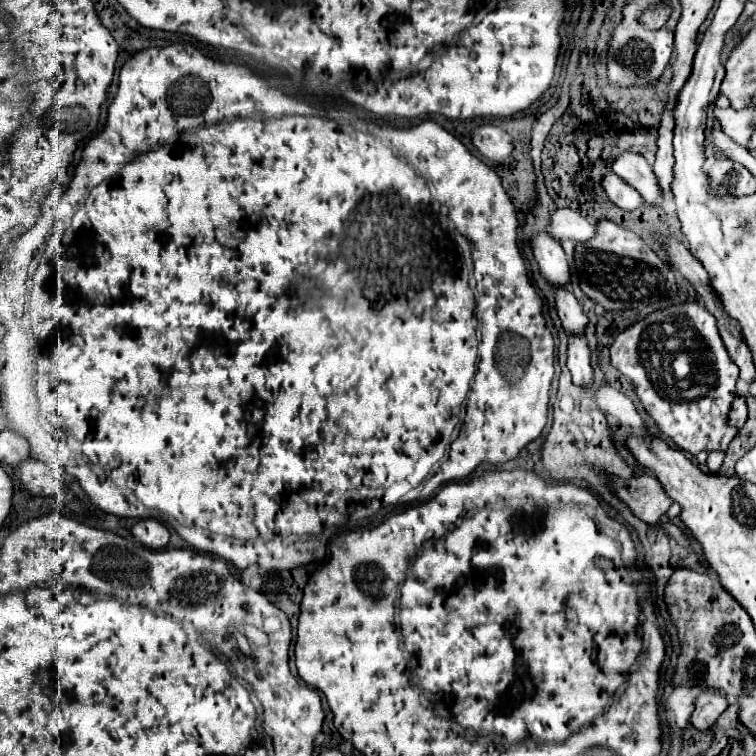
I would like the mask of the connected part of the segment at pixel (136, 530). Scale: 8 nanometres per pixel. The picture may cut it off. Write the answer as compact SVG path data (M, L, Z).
M140 519L138 523L132 525L130 531L134 539L148 549L164 549L170 539L168 529L156 519Z

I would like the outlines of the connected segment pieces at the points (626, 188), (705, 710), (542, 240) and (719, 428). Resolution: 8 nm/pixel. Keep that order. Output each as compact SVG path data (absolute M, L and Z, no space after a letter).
M608 173L604 177L604 191L606 191L608 199L614 201L624 211L634 211L634 209L638 209L644 203L640 193L636 189L632 189L628 183L624 183L614 173Z
M704 689L702 695L696 699L696 709L692 713L692 725L700 731L710 729L716 719L722 715L722 711L726 711L728 707L728 699L722 691L718 689Z
M540 233L532 239L532 251L540 265L540 273L546 277L546 281L552 287L570 287L572 273L566 263L566 255L562 245L550 237L548 233Z
M688 301L688 303L684 303L680 309L674 309L674 311L670 311L670 313L668 313L668 309L664 309L664 311L660 311L660 313L648 315L642 323L636 323L636 325L628 327L626 331L622 331L622 333L614 339L614 343L612 343L612 347L610 347L610 357L612 357L612 365L614 365L624 377L628 377L628 379L634 383L636 395L640 397L640 401L642 401L646 413L656 421L658 429L660 429L664 435L668 435L680 449L684 449L684 451L688 451L688 453L692 453L692 455L696 455L696 453L700 453L700 451L708 451L708 453L710 453L710 451L726 451L726 449L728 449L728 443L730 443L730 441L734 439L734 435L738 433L736 427L730 427L730 425L728 425L728 411L730 411L730 405L732 405L732 401L734 401L734 397L736 397L734 385L736 385L736 379L738 379L738 367L732 363L732 359L728 359L728 353L724 351L724 345L720 343L720 335L718 335L718 331L716 331L716 319L712 319L712 315L708 315L708 311L704 311L704 303L700 303L700 301Z

